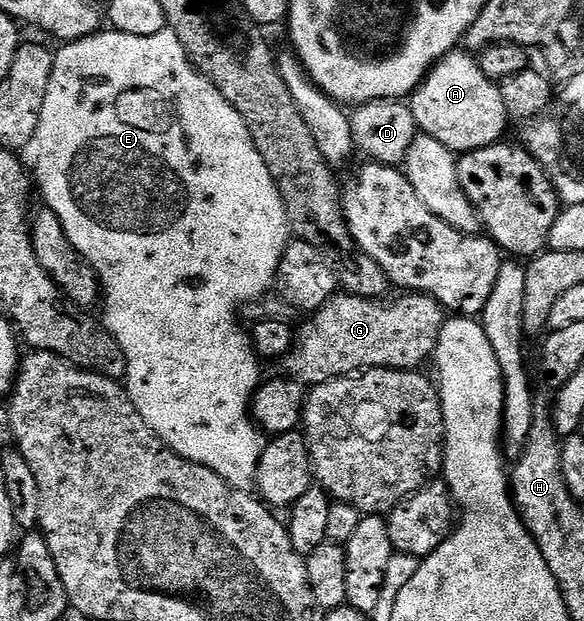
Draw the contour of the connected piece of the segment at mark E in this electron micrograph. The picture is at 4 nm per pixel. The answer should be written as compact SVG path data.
M101 29L95 35L63 44L59 49L61 51L57 50L52 60L50 85L46 89L46 101L42 101L38 129L24 146L22 162L38 191L44 194L43 202L56 214L58 221L62 221L70 245L78 249L100 279L104 307L102 322L126 353L126 390L146 425L150 425L169 451L218 473L237 491L248 491L253 486L256 466L266 442L265 432L250 414L252 396L262 382L262 363L252 348L251 334L240 328L238 316L249 303L264 298L273 290L280 262L290 242L288 214L278 185L270 169L266 169L266 161L262 161L262 153L258 153L250 129L246 129L246 121L238 117L234 105L218 93L215 85L192 66L186 49L182 49L182 41L178 41L172 31L165 29L162 33L154 33L154 37L130 37L130 33Z

